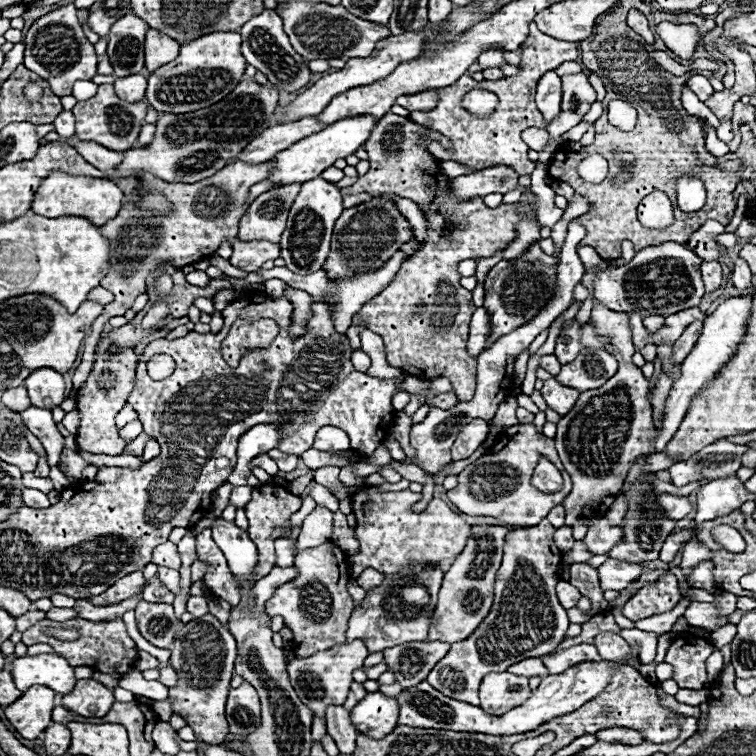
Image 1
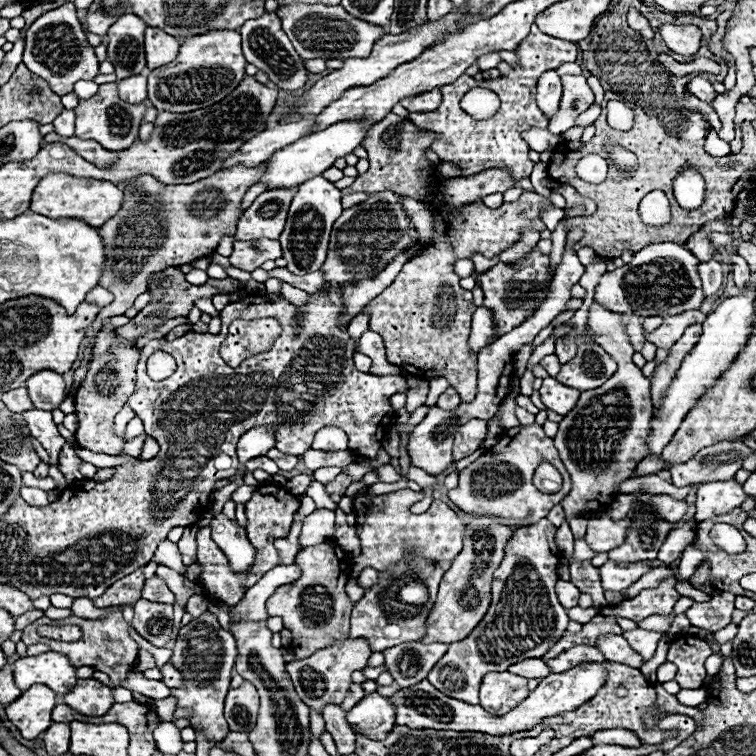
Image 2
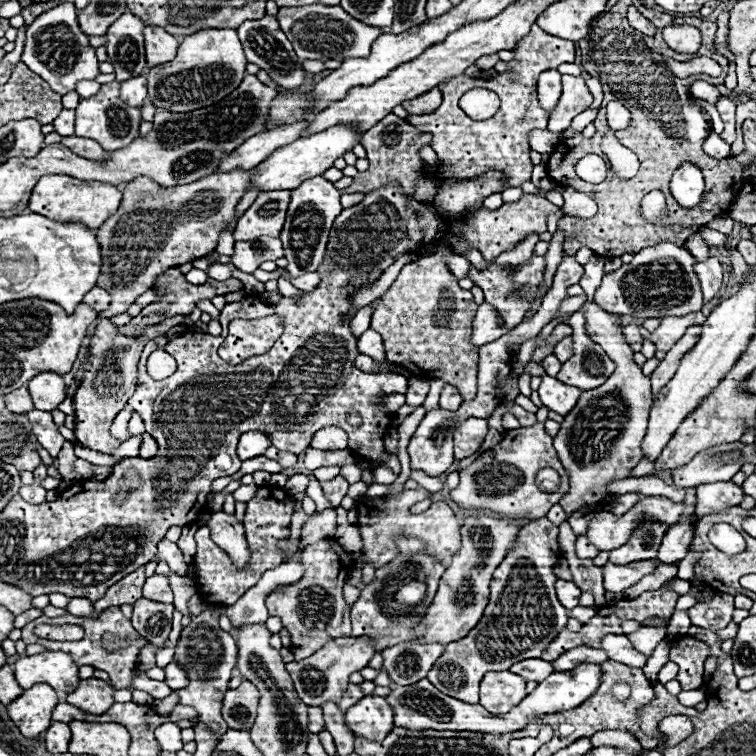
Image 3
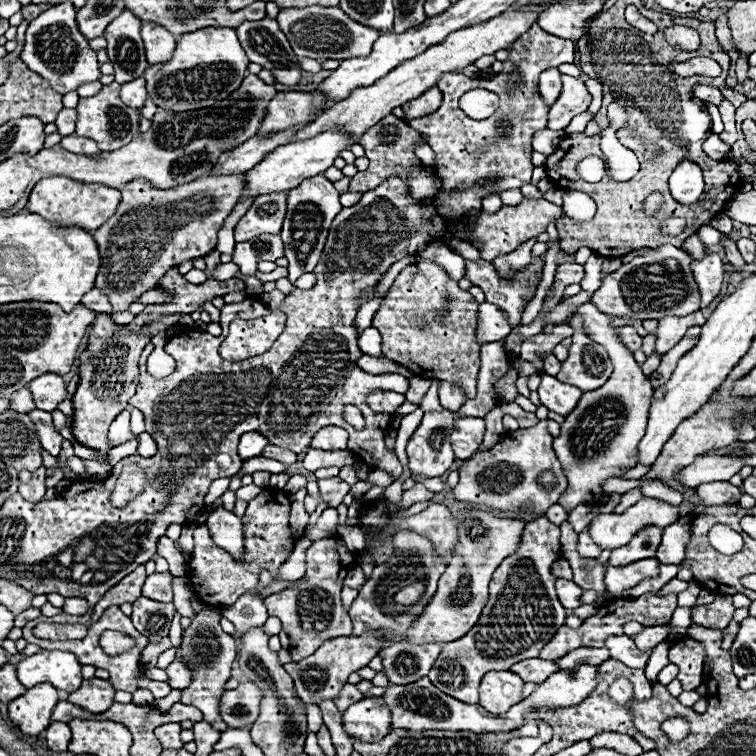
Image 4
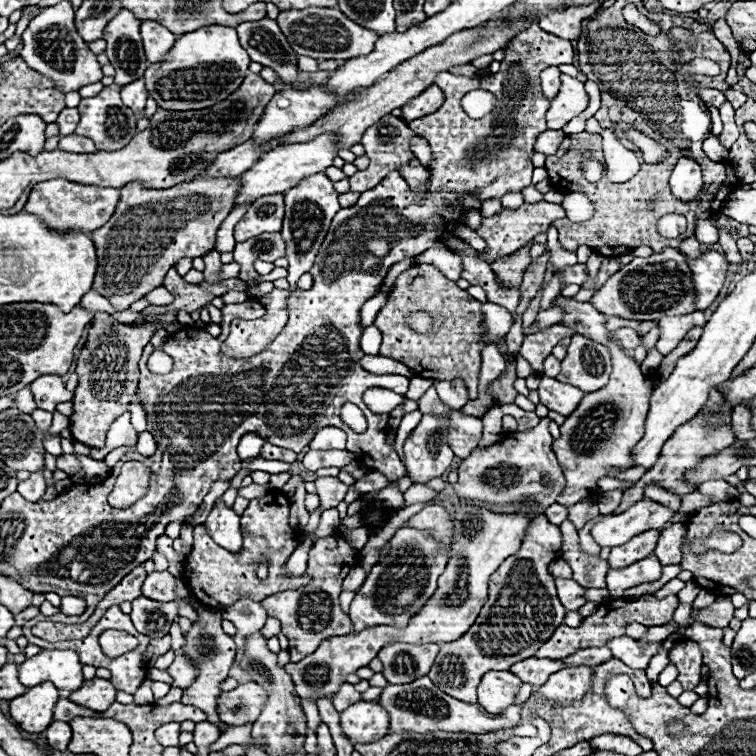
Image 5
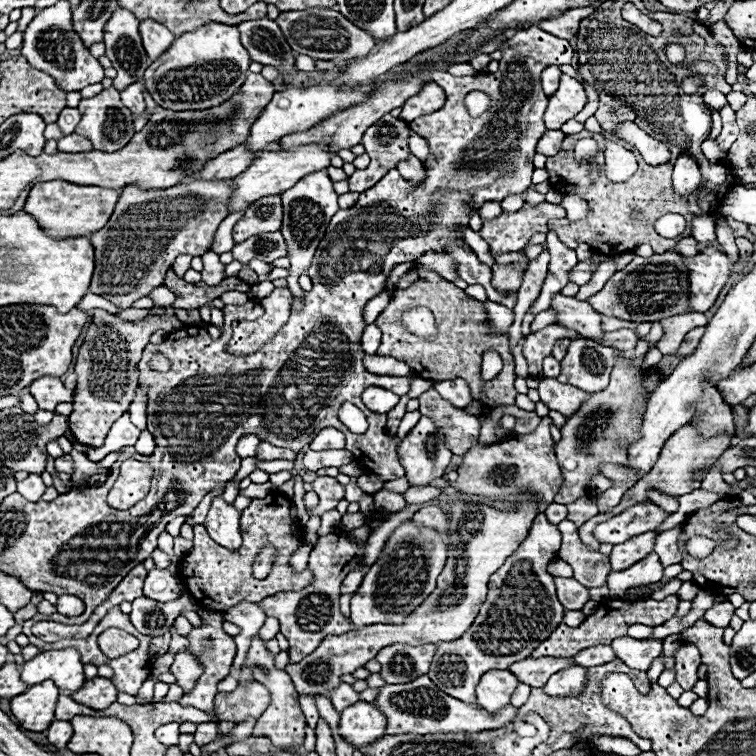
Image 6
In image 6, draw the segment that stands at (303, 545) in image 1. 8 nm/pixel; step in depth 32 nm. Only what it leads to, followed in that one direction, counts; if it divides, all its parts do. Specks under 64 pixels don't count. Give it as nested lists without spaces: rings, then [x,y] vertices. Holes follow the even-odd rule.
[[[332,509],[325,512],[321,517],[321,525],[320,530],[318,530],[318,534],[322,536],[322,534],[332,533],[339,527],[339,512],[337,509]]]

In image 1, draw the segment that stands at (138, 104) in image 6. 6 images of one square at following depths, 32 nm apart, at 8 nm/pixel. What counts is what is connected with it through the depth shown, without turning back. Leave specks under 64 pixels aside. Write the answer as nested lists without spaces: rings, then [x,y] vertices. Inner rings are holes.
[[[130,74],[126,78],[116,78],[116,94],[126,102],[140,102],[146,94],[146,78],[142,74]]]

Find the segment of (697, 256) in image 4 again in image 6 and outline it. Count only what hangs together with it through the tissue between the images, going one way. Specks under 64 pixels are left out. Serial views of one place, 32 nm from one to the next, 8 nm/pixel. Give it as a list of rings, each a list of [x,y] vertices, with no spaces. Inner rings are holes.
[[[682,238],[676,242],[674,252],[682,254],[682,256],[696,256],[699,252],[698,242],[694,238]]]

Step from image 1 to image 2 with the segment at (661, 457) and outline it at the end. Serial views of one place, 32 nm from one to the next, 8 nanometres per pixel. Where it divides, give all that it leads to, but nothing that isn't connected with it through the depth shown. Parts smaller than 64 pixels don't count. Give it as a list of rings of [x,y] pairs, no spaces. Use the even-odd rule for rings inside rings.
[[[646,456],[638,468],[636,468],[636,474],[640,476],[646,476],[646,474],[656,474],[659,470],[666,467],[666,463],[661,459],[661,456]]]

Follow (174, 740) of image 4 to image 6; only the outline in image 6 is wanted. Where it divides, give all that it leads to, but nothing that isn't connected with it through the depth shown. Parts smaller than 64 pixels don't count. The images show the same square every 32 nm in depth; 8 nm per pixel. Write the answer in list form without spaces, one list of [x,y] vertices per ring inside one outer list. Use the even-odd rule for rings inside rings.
[[[170,722],[170,724],[160,726],[160,728],[156,730],[156,738],[158,738],[162,744],[166,744],[166,746],[176,746],[176,744],[178,744],[178,736],[180,736],[178,726],[180,726],[178,722]]]

